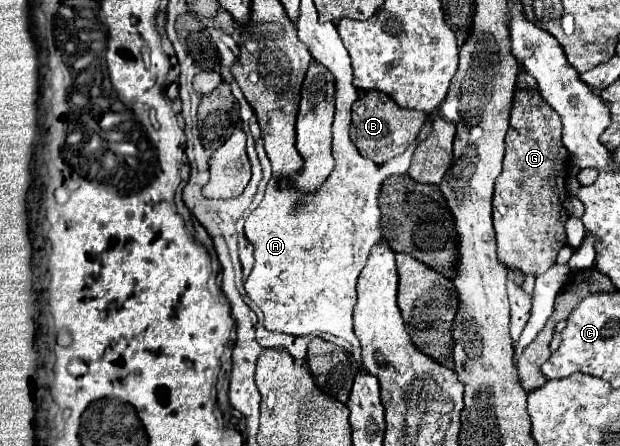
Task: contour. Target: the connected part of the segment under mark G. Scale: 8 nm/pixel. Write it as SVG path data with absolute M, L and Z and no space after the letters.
M517 91L511 109L511 127L505 137L505 159L503 171L495 181L495 197L493 197L493 225L497 233L499 247L499 263L507 269L517 269L523 275L541 275L549 267L555 265L559 249L567 243L565 237L565 221L567 213L561 203L567 197L565 181L569 171L569 151L561 143L561 119L557 113L541 99L541 95L533 95L529 91Z

